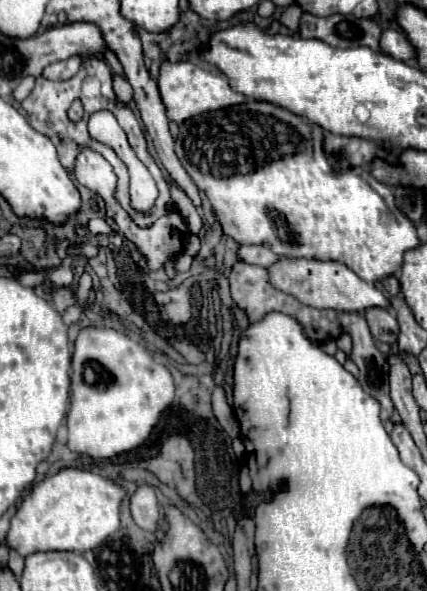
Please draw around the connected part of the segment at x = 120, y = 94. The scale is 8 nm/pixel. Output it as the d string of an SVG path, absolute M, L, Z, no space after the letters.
M119 75L113 77L113 91L121 103L129 103L133 99L133 87L125 77L119 77Z

